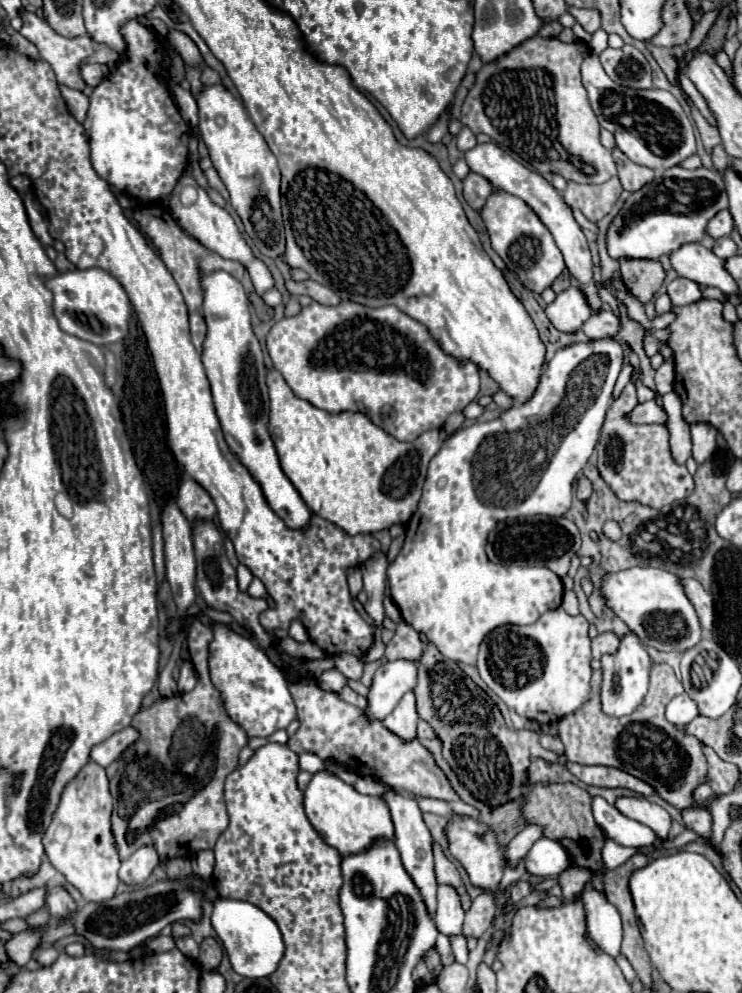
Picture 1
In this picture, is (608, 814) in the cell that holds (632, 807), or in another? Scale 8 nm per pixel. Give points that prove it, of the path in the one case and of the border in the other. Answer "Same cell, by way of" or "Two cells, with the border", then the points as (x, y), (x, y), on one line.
Two cells, with the border (615, 804), (616, 809), (622, 815), (647, 825), (650, 829), (654, 830), (654, 833), (659, 838)

